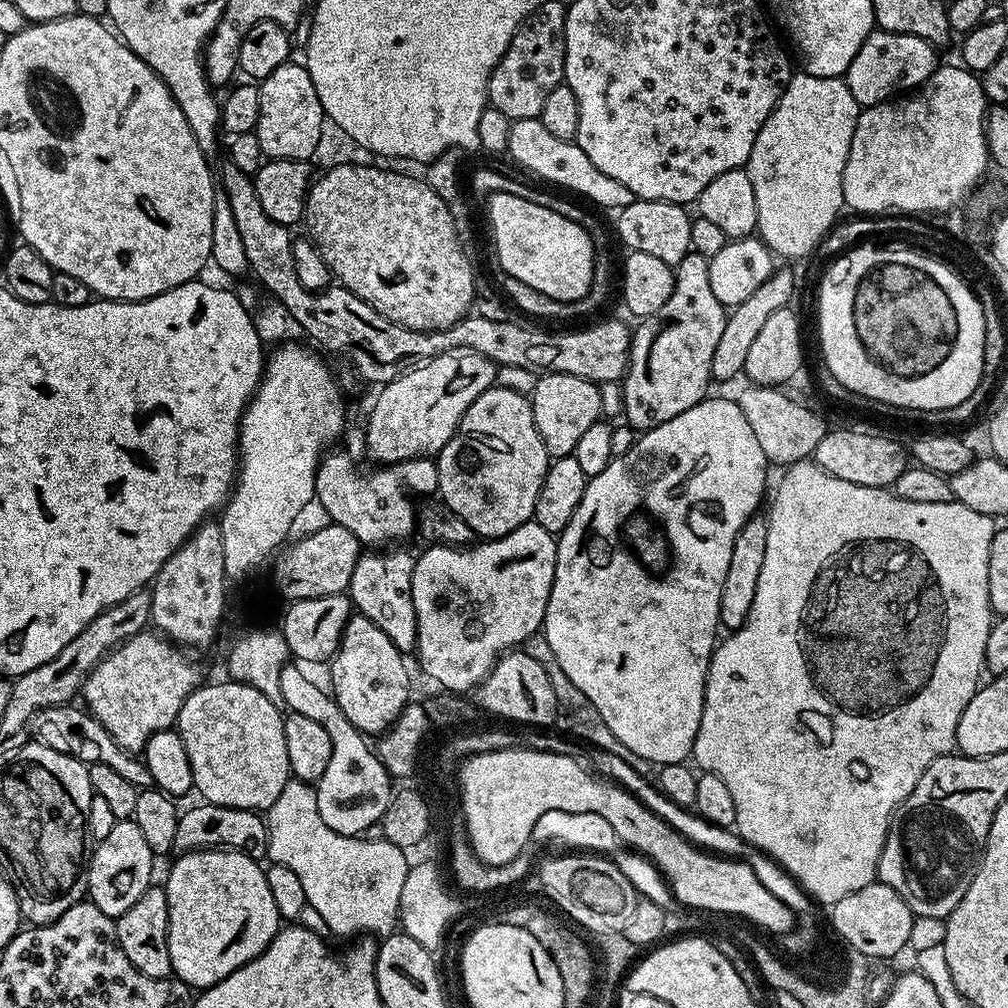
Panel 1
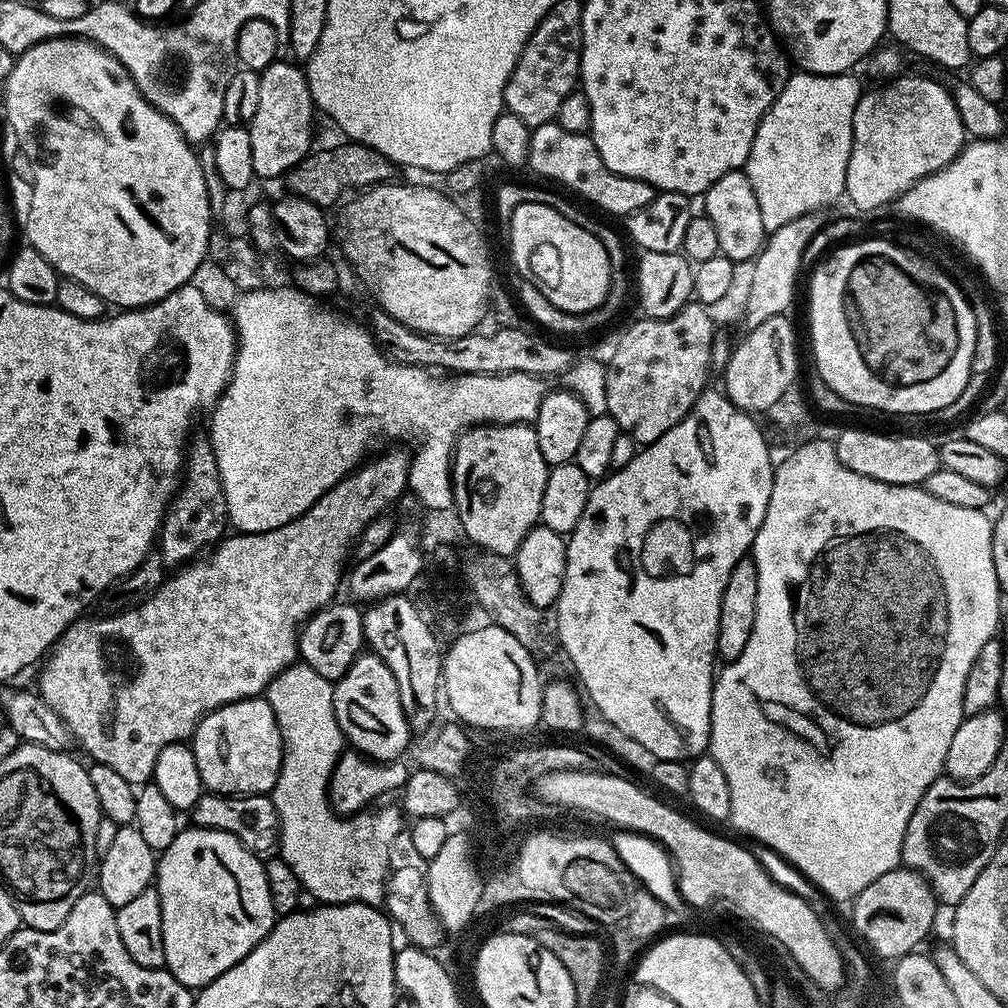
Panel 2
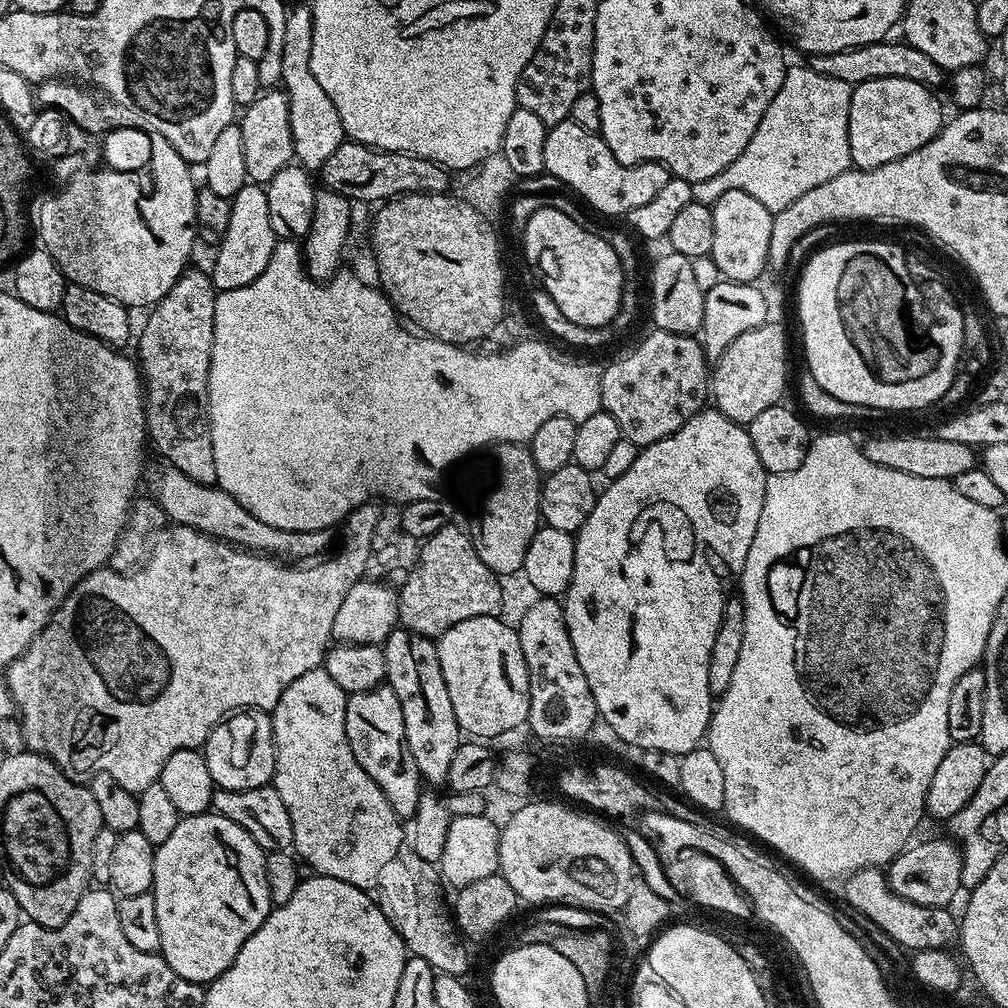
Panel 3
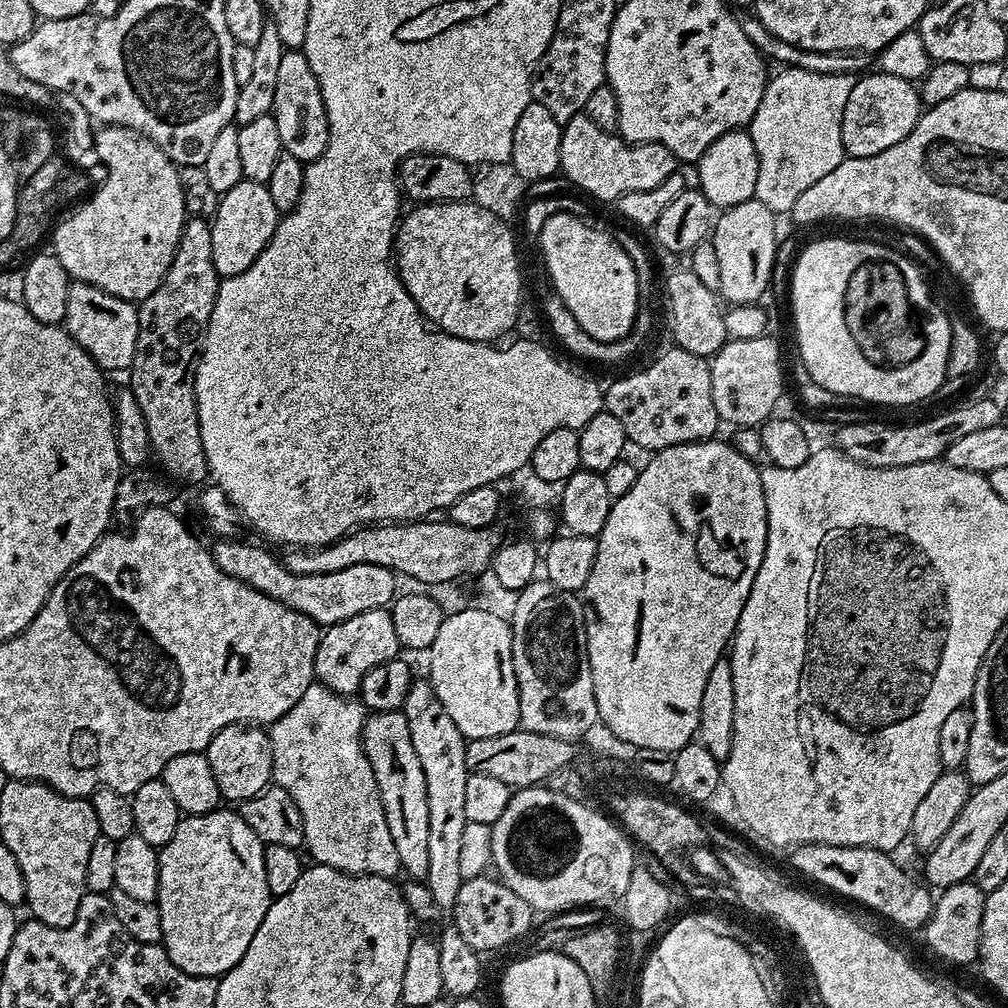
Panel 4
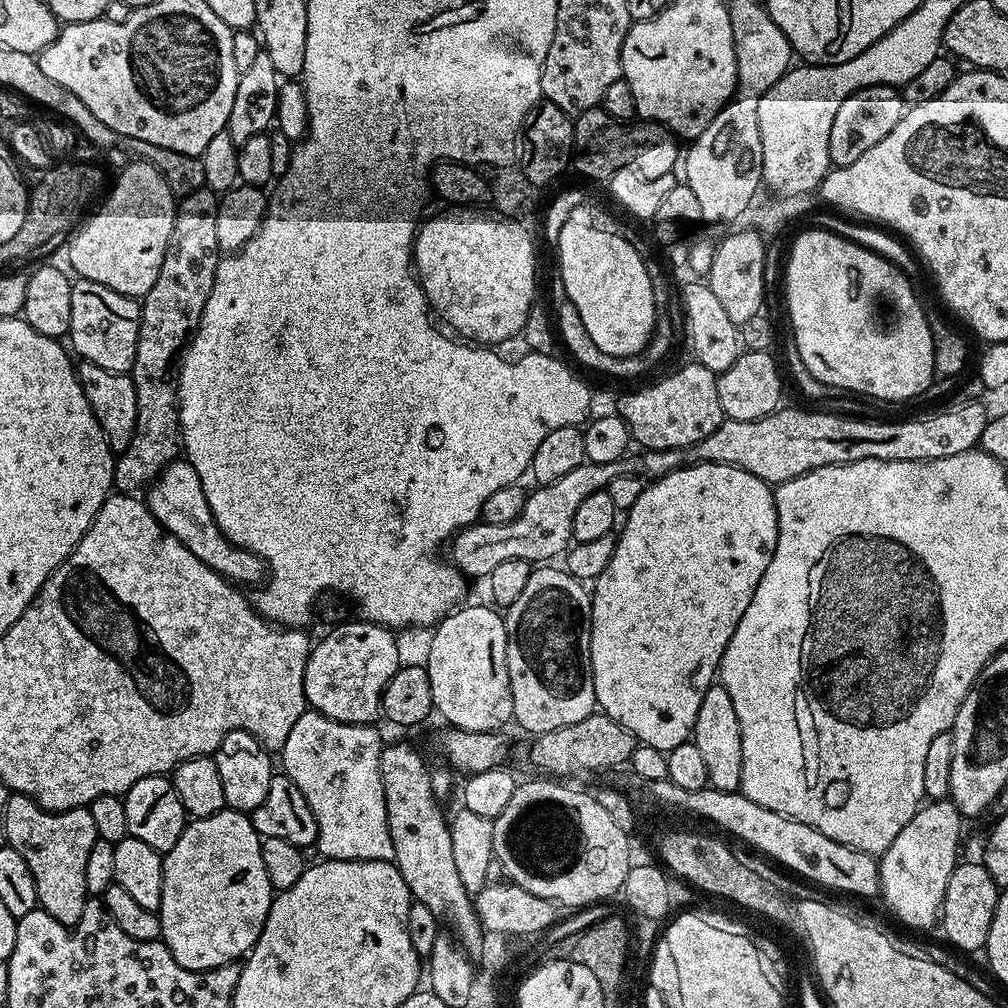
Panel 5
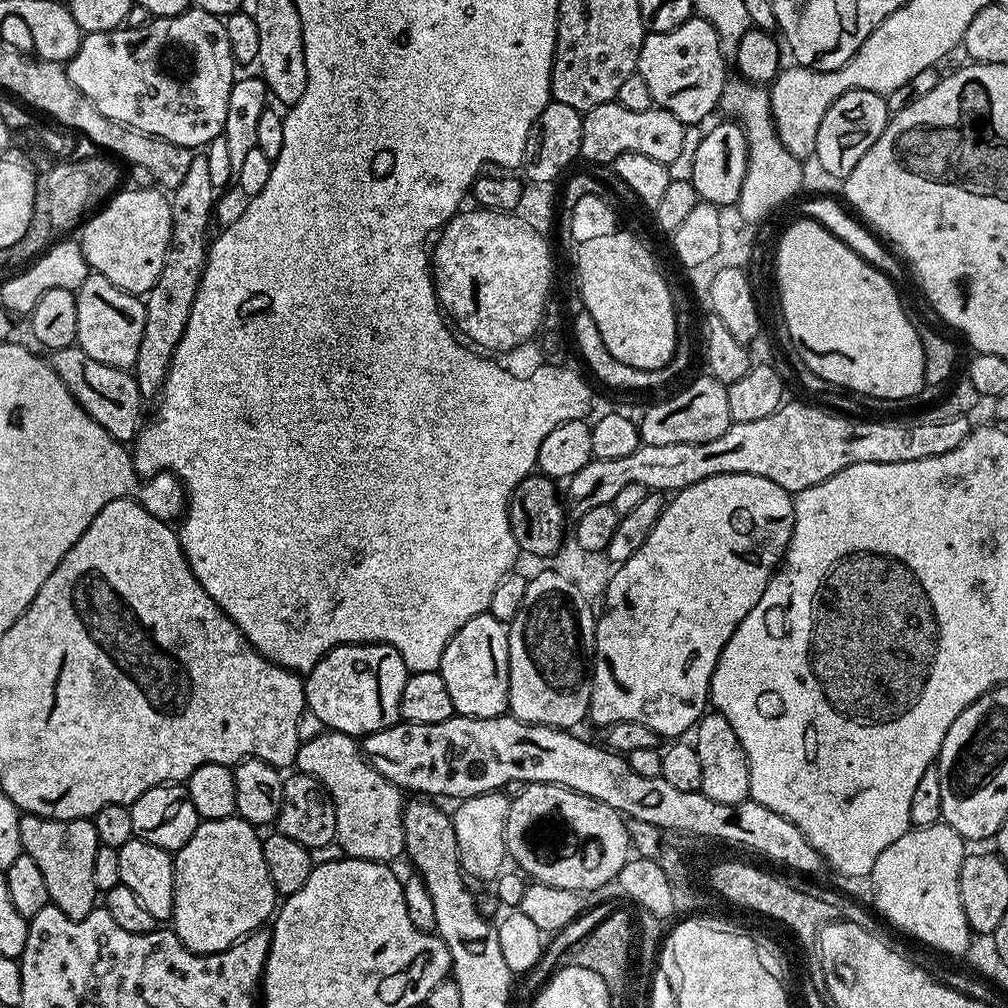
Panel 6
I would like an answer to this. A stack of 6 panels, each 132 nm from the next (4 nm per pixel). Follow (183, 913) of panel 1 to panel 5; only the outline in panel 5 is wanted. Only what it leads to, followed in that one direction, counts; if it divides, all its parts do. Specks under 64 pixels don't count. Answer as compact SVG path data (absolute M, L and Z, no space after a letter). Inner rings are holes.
M225 810L185 823L182 838L174 842L169 852L163 853L160 934L178 966L195 972L221 968L247 957L258 942L274 899L266 866L262 866L261 839L245 813Z

